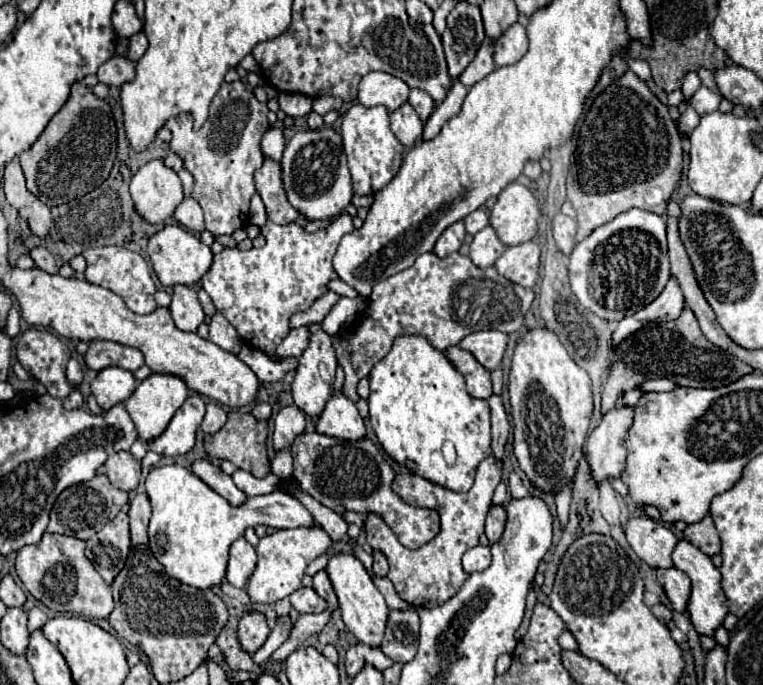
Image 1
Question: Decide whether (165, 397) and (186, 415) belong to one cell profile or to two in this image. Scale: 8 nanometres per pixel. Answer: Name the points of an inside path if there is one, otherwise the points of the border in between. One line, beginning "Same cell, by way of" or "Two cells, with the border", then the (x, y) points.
Two cells, with the border (154, 440), (162, 435), (163, 430), (166, 430), (171, 418), (182, 407), (190, 392)

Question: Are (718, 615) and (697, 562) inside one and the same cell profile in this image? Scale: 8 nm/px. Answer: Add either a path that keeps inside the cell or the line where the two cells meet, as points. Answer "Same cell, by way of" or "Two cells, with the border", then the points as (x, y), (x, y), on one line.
Same cell, by way of (708, 591)

